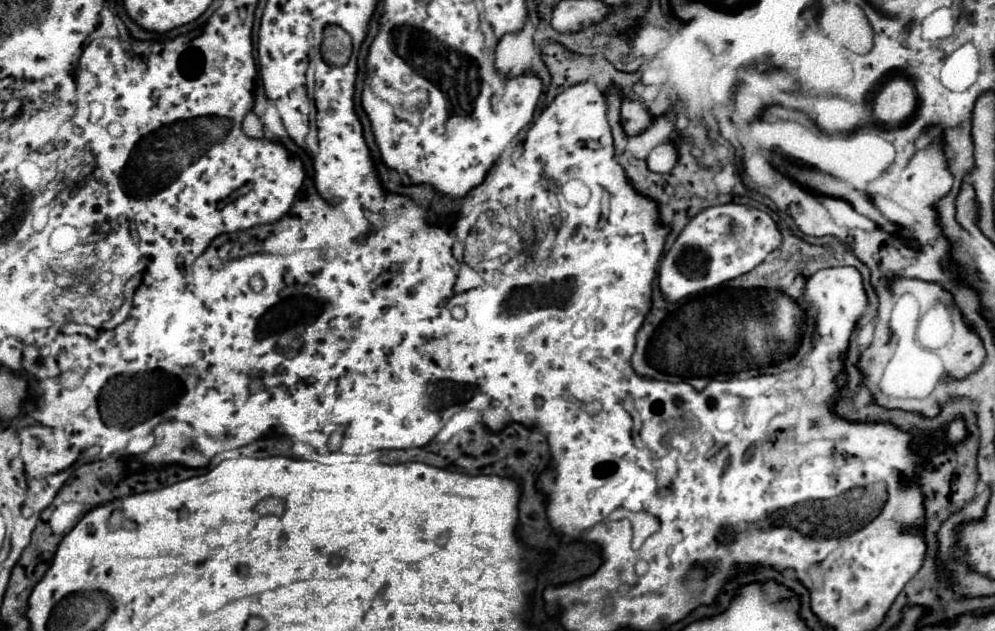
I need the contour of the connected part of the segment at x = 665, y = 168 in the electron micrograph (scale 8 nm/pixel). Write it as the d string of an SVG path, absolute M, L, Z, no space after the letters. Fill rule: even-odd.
M666 142L653 149L649 154L646 160L648 168L656 173L668 173L675 165L675 163L665 162L669 157L677 161L678 153L672 143Z

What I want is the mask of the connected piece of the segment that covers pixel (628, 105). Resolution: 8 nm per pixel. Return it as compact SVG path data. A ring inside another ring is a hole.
M624 99L623 127L625 127L627 133L629 133L629 121L630 126L633 126L633 135L638 135L639 131L644 131L645 127L650 125L652 119L653 116L641 102Z

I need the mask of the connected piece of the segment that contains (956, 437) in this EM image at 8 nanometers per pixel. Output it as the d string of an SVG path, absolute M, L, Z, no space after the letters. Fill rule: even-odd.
M957 419L957 421L953 421L951 425L949 425L949 429L947 429L947 439L949 439L949 443L957 443L957 441L961 441L965 437L965 423L963 423L963 419Z

